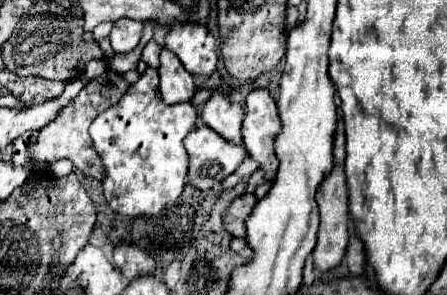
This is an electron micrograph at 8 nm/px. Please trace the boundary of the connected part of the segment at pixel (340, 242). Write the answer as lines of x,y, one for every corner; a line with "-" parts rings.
334,166
330,176
320,184
316,200
320,210
320,230
318,230
318,244
312,252
312,260
318,270
328,272
342,262
348,244
348,188
346,188
344,170
340,166

